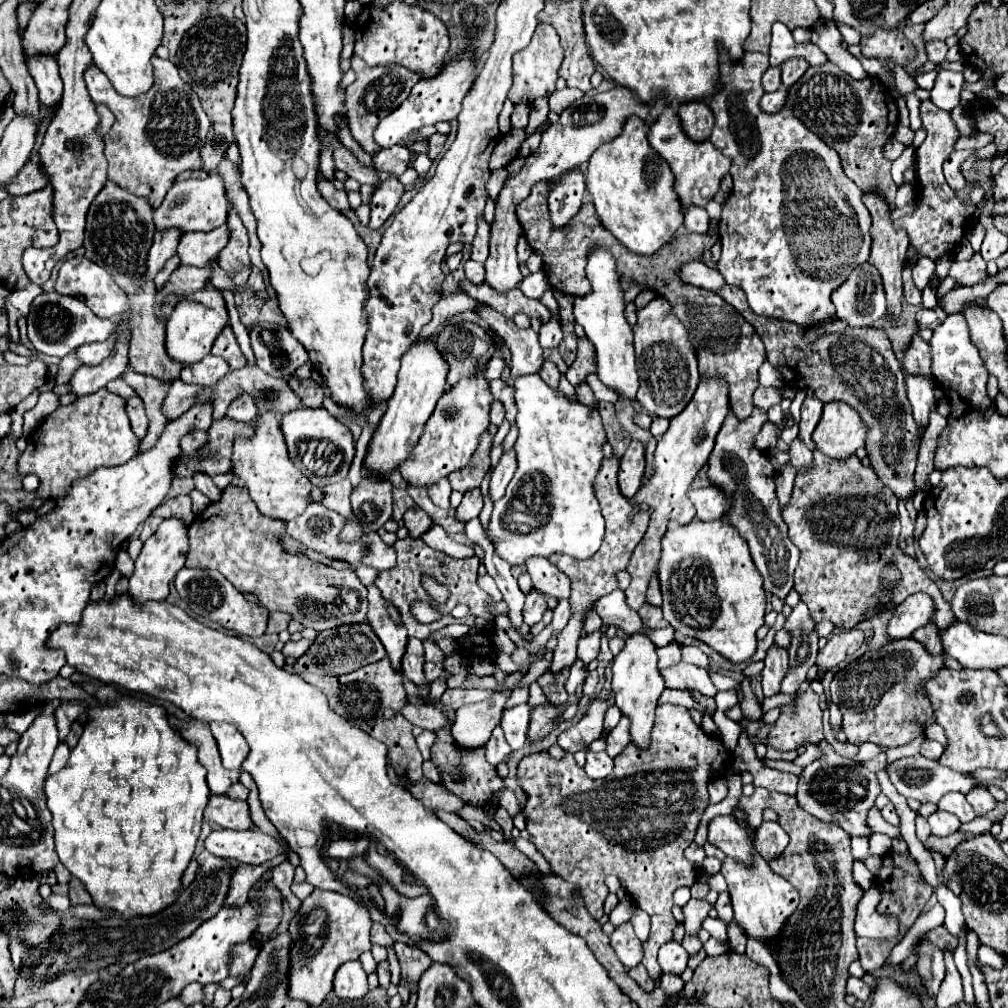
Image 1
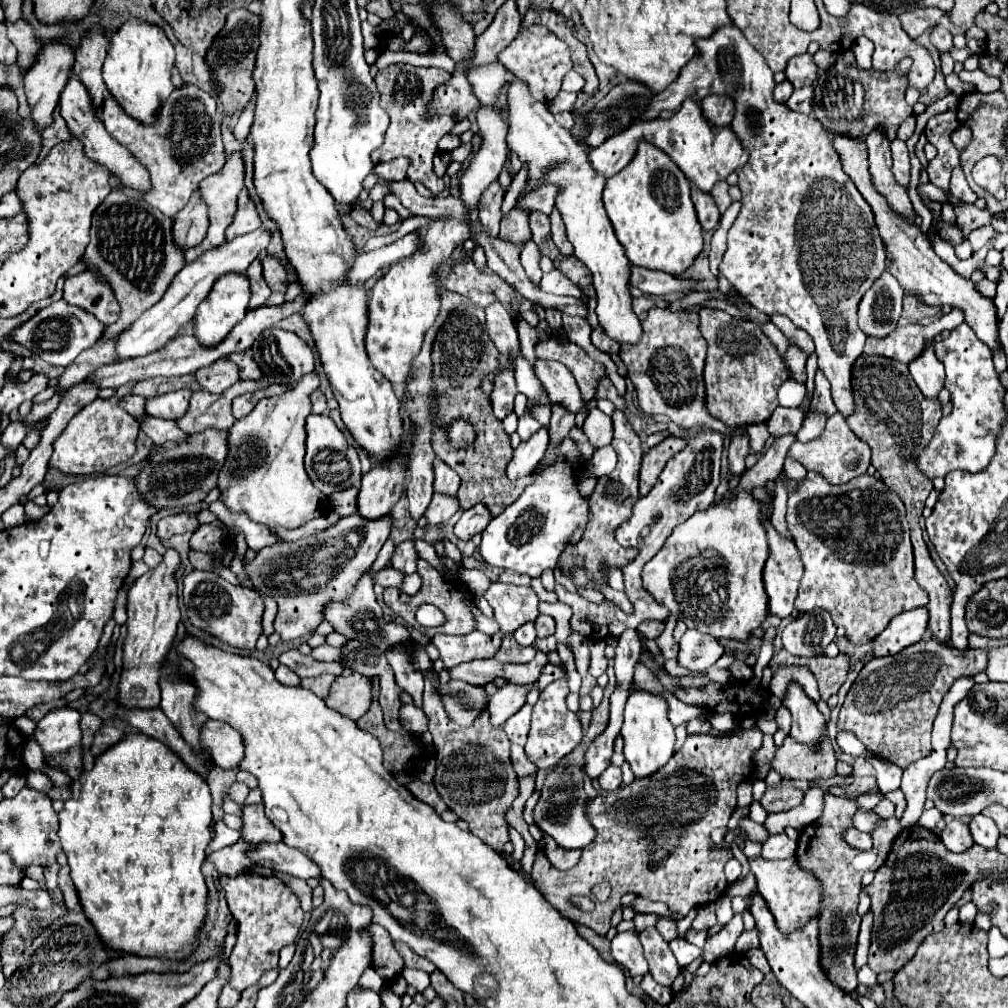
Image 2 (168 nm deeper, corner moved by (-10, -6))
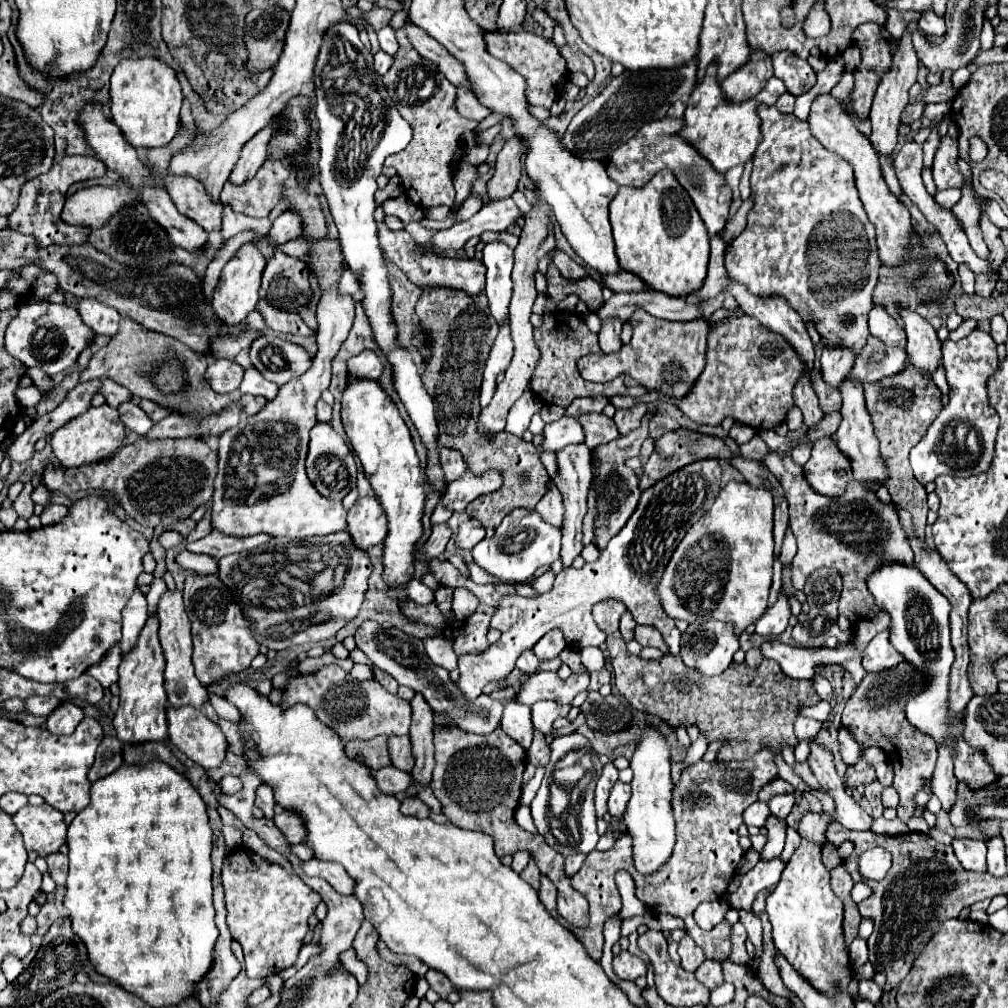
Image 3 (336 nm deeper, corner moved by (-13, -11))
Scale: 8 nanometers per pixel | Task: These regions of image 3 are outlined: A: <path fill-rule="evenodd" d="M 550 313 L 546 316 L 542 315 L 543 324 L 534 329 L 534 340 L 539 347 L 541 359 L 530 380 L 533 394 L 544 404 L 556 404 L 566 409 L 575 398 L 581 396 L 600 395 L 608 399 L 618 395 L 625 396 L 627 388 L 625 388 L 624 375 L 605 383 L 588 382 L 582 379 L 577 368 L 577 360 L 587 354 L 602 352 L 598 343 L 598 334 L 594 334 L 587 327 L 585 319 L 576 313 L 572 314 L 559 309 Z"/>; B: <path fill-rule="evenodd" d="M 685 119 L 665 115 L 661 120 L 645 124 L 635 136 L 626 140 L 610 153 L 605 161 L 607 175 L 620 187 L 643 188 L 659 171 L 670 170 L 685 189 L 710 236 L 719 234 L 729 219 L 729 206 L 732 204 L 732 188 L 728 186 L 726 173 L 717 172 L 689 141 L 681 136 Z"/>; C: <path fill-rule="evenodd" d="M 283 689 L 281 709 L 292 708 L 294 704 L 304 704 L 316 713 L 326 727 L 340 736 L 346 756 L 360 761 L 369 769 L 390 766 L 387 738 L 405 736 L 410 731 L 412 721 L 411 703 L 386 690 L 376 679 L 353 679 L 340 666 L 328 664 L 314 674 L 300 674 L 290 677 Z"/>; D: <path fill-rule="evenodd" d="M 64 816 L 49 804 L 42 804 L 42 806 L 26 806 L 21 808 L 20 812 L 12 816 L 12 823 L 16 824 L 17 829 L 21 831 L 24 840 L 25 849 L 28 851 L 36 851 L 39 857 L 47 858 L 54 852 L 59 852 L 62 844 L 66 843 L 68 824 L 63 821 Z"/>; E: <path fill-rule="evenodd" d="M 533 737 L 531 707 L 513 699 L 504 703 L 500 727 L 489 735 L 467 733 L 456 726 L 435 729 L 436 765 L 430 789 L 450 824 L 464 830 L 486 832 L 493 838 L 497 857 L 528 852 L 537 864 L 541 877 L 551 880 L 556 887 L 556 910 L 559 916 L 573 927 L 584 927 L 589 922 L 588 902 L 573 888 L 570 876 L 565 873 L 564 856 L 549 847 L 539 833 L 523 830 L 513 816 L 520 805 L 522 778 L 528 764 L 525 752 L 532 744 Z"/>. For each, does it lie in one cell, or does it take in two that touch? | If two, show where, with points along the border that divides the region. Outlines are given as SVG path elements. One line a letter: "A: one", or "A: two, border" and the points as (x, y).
A: one
B: one
C: two, border (387, 737), (385, 735), (377, 735), (367, 740), (354, 738), (344, 743)
D: one
E: two, border (500, 726), (513, 738), (525, 751)

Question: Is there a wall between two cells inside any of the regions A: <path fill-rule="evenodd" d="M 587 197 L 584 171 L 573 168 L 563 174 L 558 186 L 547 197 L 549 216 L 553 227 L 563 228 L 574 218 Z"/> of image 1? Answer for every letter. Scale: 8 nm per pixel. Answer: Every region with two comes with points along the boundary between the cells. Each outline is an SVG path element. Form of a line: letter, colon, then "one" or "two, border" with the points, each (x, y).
A: one

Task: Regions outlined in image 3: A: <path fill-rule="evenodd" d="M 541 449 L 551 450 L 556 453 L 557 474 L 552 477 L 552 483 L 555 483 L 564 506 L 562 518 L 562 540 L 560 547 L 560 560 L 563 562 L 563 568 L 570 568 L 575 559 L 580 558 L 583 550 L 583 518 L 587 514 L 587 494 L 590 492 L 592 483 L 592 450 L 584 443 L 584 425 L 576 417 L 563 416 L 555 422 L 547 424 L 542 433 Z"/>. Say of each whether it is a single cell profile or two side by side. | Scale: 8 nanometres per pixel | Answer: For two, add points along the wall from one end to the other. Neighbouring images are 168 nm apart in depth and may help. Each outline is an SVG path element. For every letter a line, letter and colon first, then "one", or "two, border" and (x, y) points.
A: two, border (583, 443), (569, 444), (559, 448), (556, 453)

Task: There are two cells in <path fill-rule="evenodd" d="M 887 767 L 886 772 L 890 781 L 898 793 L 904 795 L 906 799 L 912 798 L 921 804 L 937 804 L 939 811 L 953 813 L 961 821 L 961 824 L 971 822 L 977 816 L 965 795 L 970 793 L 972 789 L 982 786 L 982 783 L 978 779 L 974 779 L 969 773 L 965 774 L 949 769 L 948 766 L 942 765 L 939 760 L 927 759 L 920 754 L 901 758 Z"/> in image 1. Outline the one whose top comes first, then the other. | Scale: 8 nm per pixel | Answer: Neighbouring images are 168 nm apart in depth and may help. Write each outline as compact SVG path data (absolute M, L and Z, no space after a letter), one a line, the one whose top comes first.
M920 754L901 758L887 767L886 772L898 793L904 795L906 799L912 798L921 804L937 804L947 793L958 792L967 795L972 789L982 786L982 783L978 779L974 779L969 773L965 774L949 769L948 766L942 765L939 760L927 759Z
M958 792L947 793L947 795L937 803L937 807L939 811L953 813L956 815L958 820L961 821L961 824L968 823L969 821L971 822L972 819L974 820L977 816L972 805L968 803L966 796Z

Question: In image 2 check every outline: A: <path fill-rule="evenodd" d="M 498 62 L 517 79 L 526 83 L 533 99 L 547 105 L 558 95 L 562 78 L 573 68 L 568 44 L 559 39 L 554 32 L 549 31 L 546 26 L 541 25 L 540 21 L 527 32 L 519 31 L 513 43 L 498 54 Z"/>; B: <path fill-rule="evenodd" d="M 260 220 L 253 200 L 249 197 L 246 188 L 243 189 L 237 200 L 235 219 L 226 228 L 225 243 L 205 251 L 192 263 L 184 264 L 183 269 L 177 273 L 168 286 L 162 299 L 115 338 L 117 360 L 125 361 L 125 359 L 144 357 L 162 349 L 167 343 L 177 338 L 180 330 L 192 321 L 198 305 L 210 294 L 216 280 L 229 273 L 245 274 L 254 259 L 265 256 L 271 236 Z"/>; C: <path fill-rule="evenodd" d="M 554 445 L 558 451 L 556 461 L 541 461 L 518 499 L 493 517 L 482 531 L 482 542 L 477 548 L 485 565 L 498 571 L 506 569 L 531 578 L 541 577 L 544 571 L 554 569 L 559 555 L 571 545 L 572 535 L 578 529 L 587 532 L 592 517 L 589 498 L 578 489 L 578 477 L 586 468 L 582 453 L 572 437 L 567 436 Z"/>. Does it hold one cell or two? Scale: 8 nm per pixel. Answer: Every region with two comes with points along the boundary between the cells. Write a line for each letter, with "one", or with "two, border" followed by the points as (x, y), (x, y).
A: one
B: two, border (262, 226), (238, 235), (225, 243)
C: one

